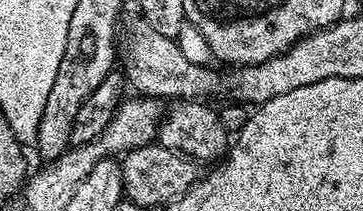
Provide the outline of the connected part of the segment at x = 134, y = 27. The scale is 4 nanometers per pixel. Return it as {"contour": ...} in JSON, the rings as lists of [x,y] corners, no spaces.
{"contour":[[[135,17],[135,20],[132,21],[131,24],[127,27],[127,79],[131,82],[132,92],[138,93],[143,97],[150,97],[153,99],[158,99],[160,101],[168,101],[167,99],[171,99],[170,101],[197,101],[202,97],[207,97],[203,95],[211,95],[215,90],[219,87],[219,79],[217,76],[211,72],[212,68],[210,66],[202,67],[201,65],[193,65],[193,61],[188,61],[185,58],[185,53],[181,53],[181,49],[179,48],[178,42],[176,40],[170,39],[169,37],[161,37],[161,33],[157,33],[155,29],[151,25],[149,25],[145,20],[141,17]]]}

